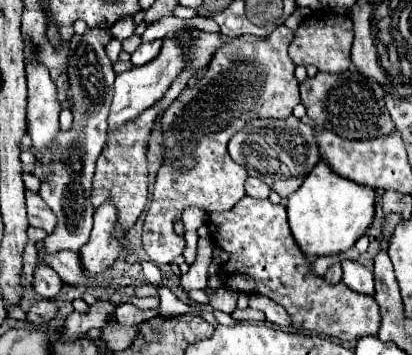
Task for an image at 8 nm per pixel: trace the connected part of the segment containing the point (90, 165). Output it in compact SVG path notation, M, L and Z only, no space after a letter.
M88 29L82 35L74 33L74 37L70 39L68 77L70 77L72 105L76 105L76 109L72 109L74 125L68 133L60 133L60 157L56 157L56 169L52 173L52 181L46 181L40 187L40 197L58 217L56 233L44 239L43 249L48 255L58 253L62 249L80 251L80 247L86 245L92 231L94 207L90 203L90 193L92 193L94 163L106 143L106 127L108 127L106 117L116 79L112 63L104 51L110 39L112 39L110 31L102 29Z

